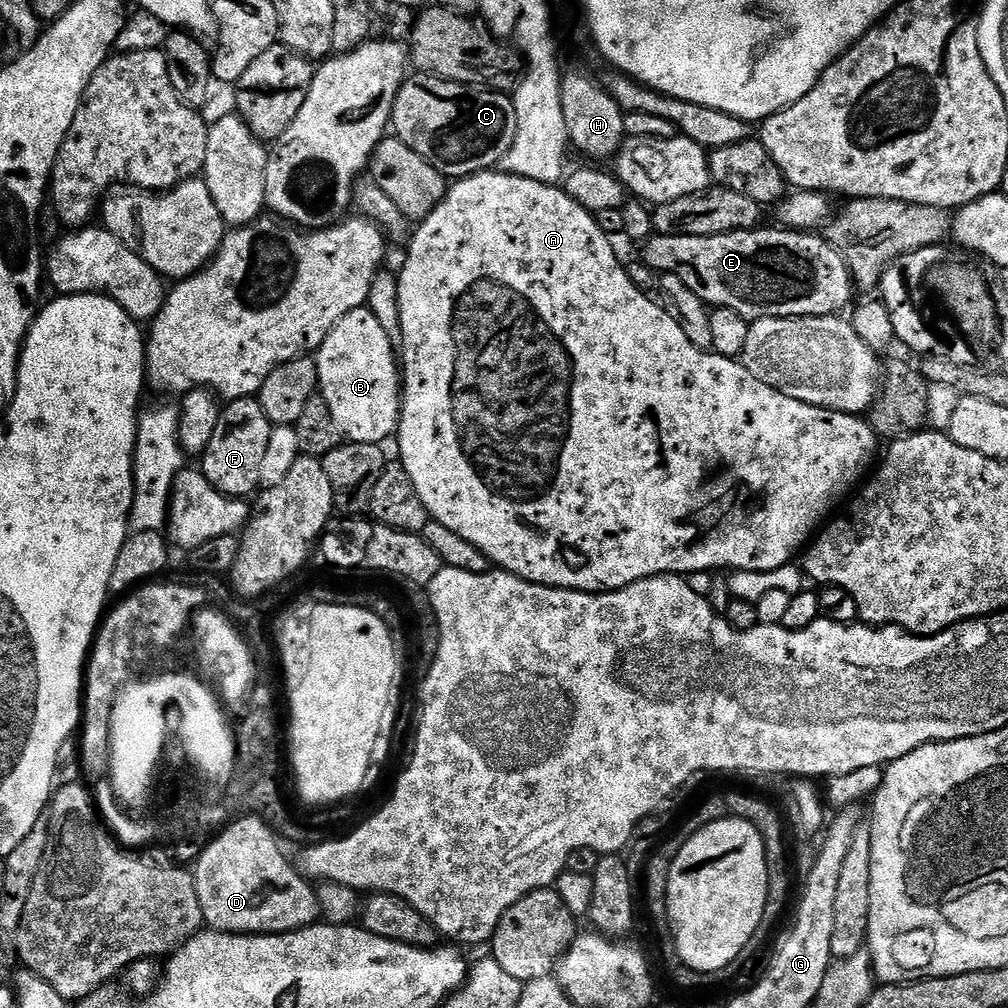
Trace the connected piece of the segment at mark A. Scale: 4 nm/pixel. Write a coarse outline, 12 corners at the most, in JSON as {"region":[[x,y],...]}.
{"region":[[563,187],[411,237],[431,519],[615,592],[769,572],[867,419],[694,346]]}

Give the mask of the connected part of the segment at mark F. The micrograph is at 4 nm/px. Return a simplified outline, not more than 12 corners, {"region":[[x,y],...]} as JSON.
{"region":[[259,399],[225,403],[202,457],[226,496],[251,497],[273,427]]}

